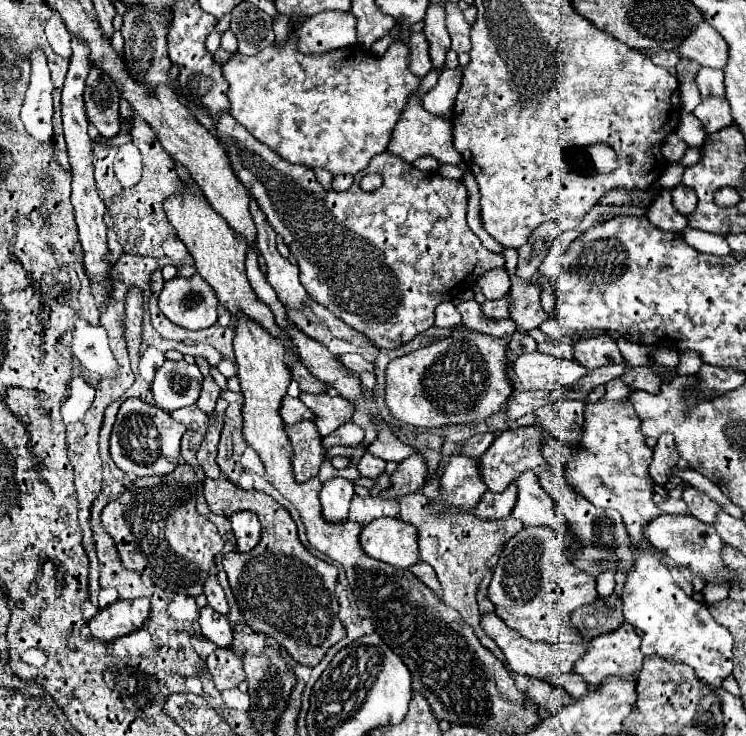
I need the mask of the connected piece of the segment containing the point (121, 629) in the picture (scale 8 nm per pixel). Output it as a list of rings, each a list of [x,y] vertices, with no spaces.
[[[146,597],[132,601],[114,601],[100,609],[96,617],[88,621],[90,635],[98,641],[112,641],[126,633],[132,633],[144,625],[150,615],[150,601]]]

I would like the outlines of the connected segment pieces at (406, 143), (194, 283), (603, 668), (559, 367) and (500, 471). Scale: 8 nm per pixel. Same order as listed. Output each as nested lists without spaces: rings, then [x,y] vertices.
[[[441,67],[439,70],[432,69],[424,79],[422,79],[422,83],[420,83],[420,89],[410,97],[410,101],[408,101],[408,105],[406,105],[406,109],[404,109],[404,115],[400,117],[400,121],[398,121],[398,125],[394,127],[394,133],[392,133],[392,139],[390,139],[390,143],[388,143],[388,153],[392,153],[394,157],[398,157],[398,159],[402,159],[404,163],[414,163],[418,157],[422,157],[422,155],[430,155],[430,157],[434,157],[434,159],[438,159],[440,163],[450,163],[450,165],[458,165],[462,159],[458,159],[458,151],[454,149],[454,145],[452,145],[452,123],[448,121],[448,119],[442,119],[442,117],[436,117],[436,115],[432,115],[432,113],[428,113],[428,111],[424,111],[424,107],[418,103],[418,99],[416,99],[416,95],[420,93],[420,91],[428,91],[428,89],[432,89],[434,85],[436,85],[438,80],[438,75],[442,71],[444,67]]]
[[[194,273],[190,279],[174,277],[164,283],[158,295],[160,311],[178,327],[206,329],[218,321],[216,293]]]
[[[624,623],[608,635],[594,637],[588,643],[586,653],[574,665],[574,673],[580,675],[588,683],[590,691],[596,691],[596,689],[602,687],[604,679],[608,679],[608,677],[636,677],[640,673],[642,659],[644,659],[644,655],[640,651],[640,637],[636,635],[634,627],[630,623]]]
[[[524,353],[512,363],[512,373],[524,389],[546,389],[554,391],[558,387],[570,387],[580,381],[588,371],[568,359],[558,359],[542,353]]]
[[[538,425],[530,427],[518,427],[508,429],[500,437],[492,441],[492,445],[484,451],[484,455],[478,459],[480,479],[492,493],[502,493],[516,475],[520,475],[526,469],[536,469],[544,465],[544,459],[540,455],[540,443],[542,443],[542,429]]]

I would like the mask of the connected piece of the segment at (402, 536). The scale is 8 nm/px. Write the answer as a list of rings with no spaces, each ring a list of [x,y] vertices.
[[[394,517],[368,523],[360,533],[360,547],[368,557],[398,569],[408,569],[418,561],[416,527]]]

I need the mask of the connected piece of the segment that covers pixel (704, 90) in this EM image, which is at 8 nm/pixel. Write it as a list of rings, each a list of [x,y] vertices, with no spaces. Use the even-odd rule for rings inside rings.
[[[700,67],[698,75],[696,75],[696,85],[700,89],[700,97],[708,99],[708,97],[726,97],[726,87],[724,87],[724,71],[720,69],[708,69],[708,67]]]

